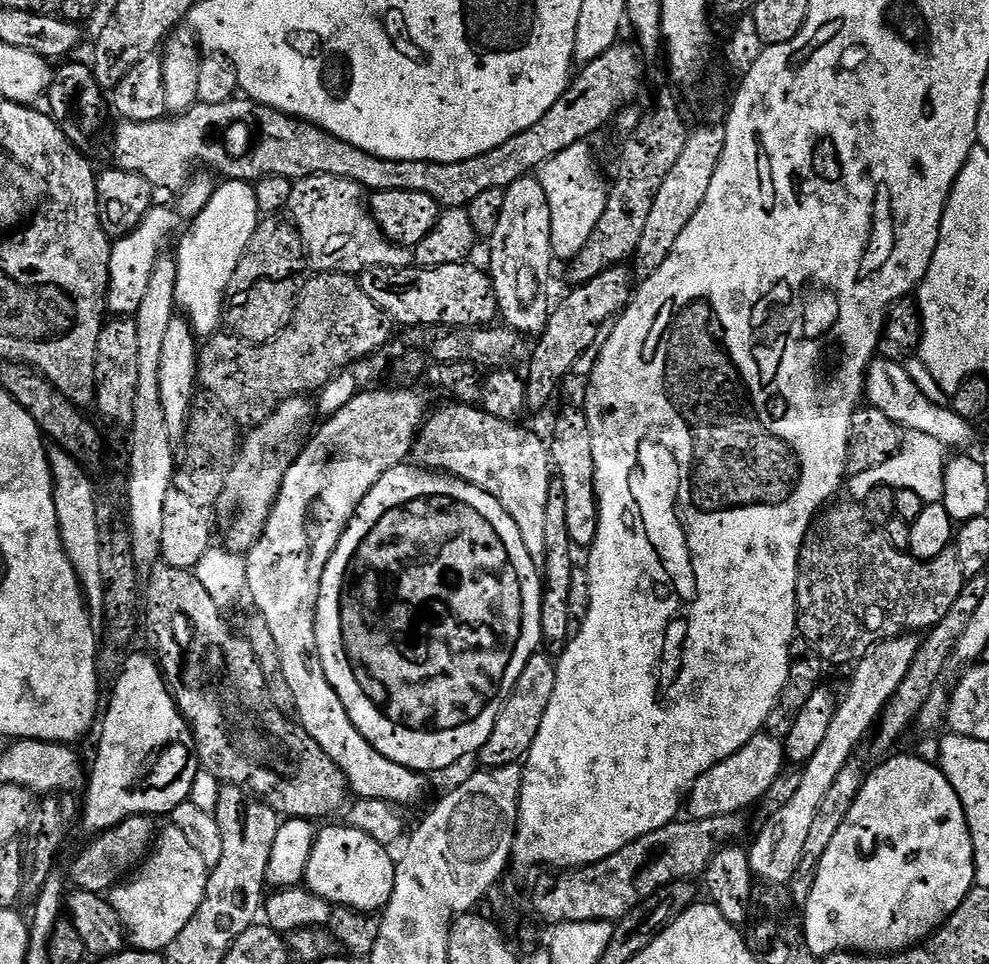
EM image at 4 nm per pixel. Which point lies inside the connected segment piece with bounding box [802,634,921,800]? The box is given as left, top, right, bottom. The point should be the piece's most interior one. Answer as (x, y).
(875, 678)

